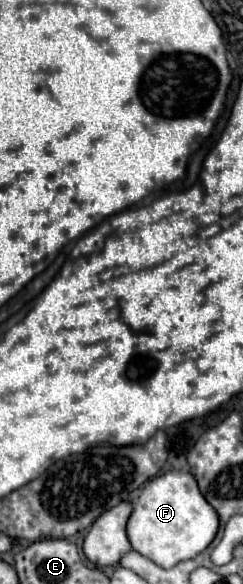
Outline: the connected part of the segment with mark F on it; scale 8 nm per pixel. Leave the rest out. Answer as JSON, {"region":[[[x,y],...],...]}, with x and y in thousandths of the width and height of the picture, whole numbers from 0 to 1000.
{"region":[[[700,805],[626,818],[593,832],[519,904],[535,932],[560,945],[617,955],[667,973],[700,973],[724,962],[782,959],[840,945],[881,925],[897,897],[897,880],[848,860],[840,846],[807,829],[807,818],[782,808]]]}

